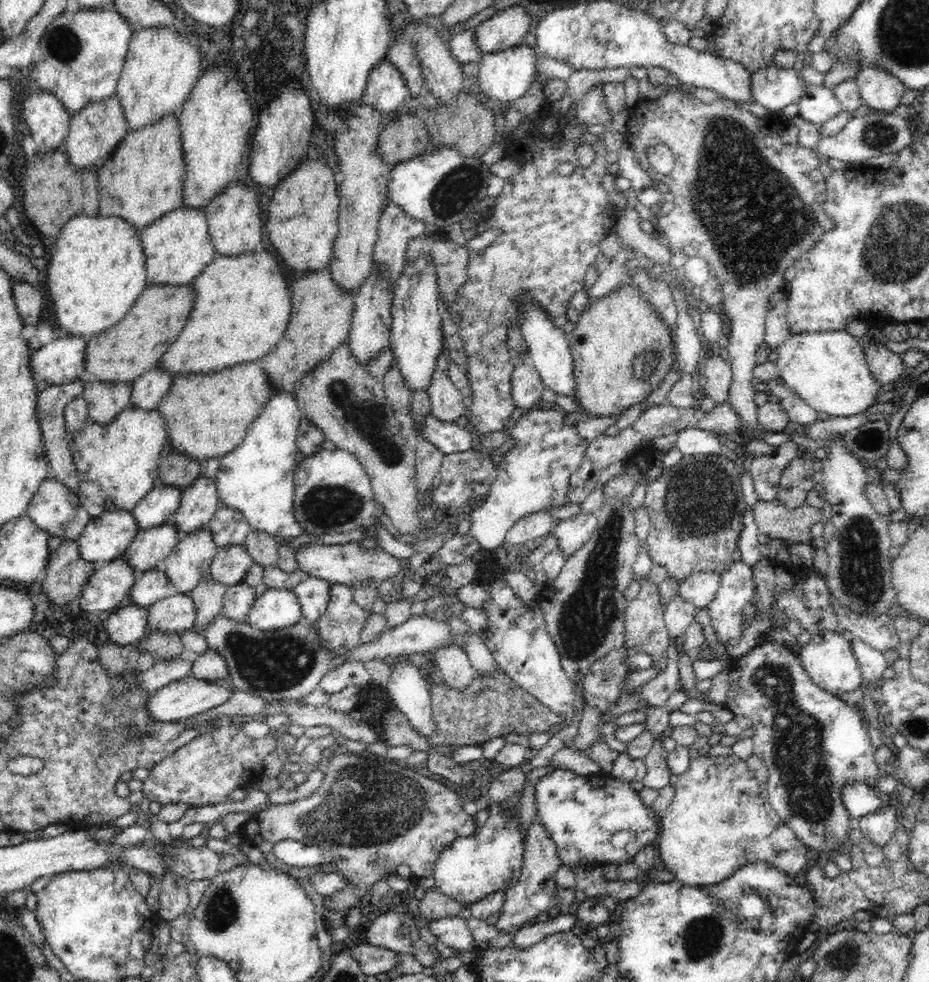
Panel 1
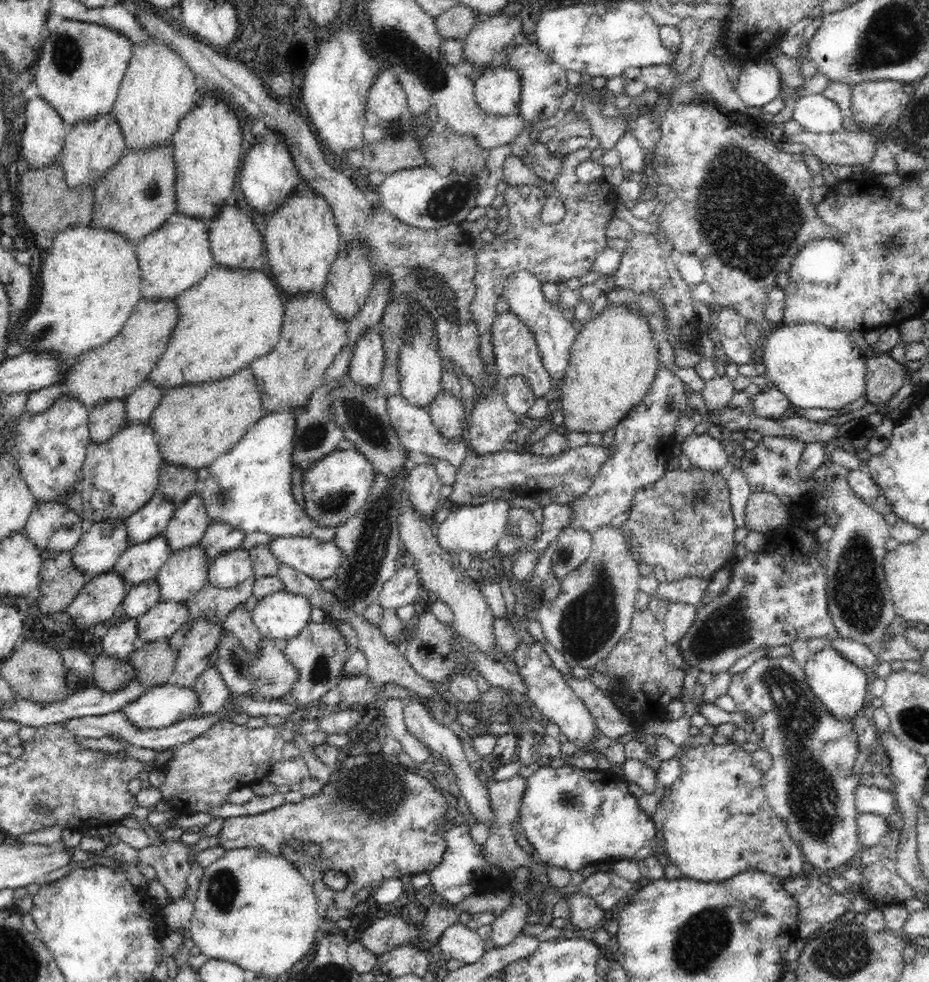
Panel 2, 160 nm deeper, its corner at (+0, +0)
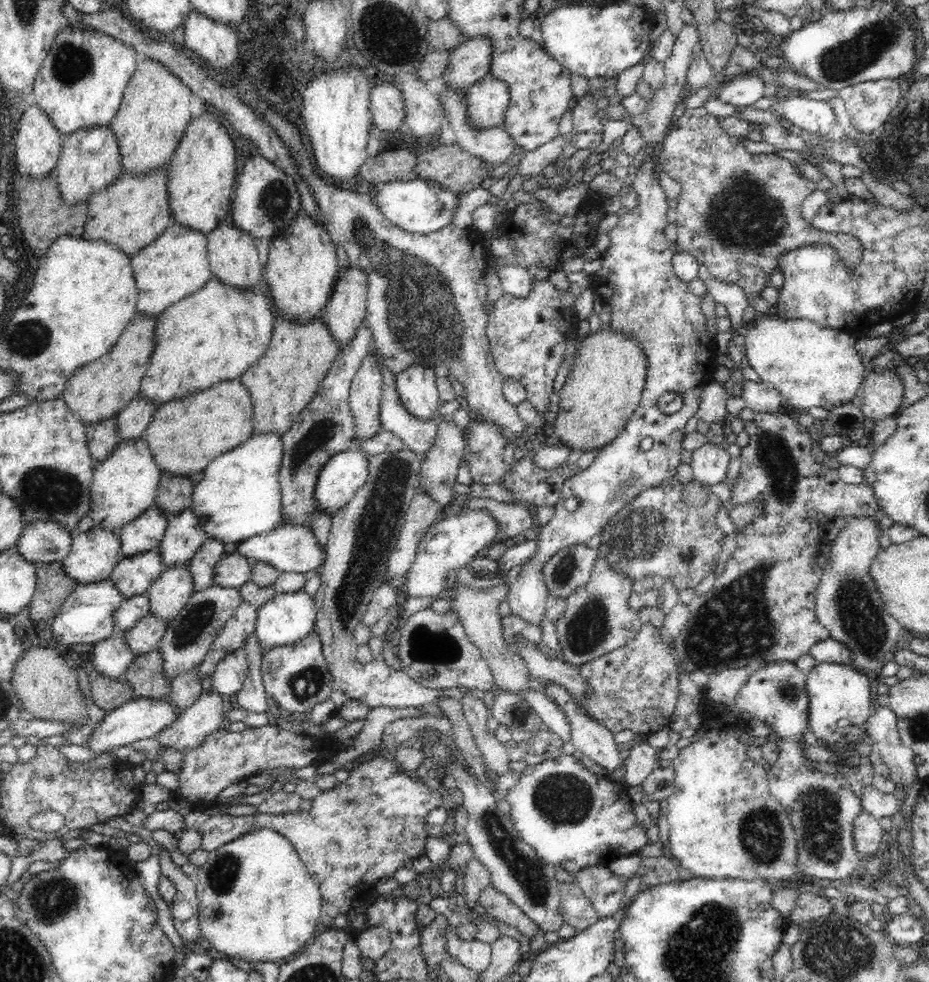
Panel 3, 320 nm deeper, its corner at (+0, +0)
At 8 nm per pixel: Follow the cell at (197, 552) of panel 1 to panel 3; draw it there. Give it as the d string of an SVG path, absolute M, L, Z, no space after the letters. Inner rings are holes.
M189 566L166 567L146 592L149 614L169 624L190 600L193 588Z

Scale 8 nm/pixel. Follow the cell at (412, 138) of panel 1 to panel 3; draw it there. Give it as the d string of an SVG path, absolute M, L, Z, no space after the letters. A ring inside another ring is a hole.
M382 150L378 156L369 157L359 169L362 180L370 186L382 183L410 181L417 178L417 156L414 152L400 150Z

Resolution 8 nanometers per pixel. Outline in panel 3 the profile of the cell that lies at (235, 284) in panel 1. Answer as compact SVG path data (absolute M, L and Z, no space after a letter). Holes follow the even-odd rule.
M212 278L201 290L160 314L154 350L139 395L160 405L218 382L241 378L267 351L275 320L270 297L258 288L240 291Z

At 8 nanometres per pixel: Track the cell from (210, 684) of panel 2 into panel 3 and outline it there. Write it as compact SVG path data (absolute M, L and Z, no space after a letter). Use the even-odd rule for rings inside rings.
M214 689L209 693L203 692L197 702L181 712L156 738L164 748L174 748L180 753L193 750L194 746L200 746L206 740L208 734L223 726L222 709L222 695Z

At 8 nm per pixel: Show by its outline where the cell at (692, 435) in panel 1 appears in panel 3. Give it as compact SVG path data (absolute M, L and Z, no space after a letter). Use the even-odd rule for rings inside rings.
M704 443L691 456L695 480L706 485L725 482L730 461L725 444Z

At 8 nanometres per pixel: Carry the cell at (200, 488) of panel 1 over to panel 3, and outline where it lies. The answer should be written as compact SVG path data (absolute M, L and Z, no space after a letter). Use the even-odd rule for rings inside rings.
M191 508L168 517L167 529L157 546L163 565L165 568L189 566L190 560L207 539L207 534Z

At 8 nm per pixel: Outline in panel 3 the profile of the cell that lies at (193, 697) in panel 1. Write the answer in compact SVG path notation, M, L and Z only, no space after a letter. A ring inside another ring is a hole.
M148 698L131 699L124 702L119 708L107 711L103 719L94 727L94 731L88 738L87 747L96 755L103 755L120 748L123 745L131 745L137 740L156 737L156 735L172 721L178 718L180 712L172 705L172 699L154 700Z

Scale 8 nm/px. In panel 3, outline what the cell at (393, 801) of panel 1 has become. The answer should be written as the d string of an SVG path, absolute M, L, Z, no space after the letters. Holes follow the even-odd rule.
M380 751L371 756L362 758L348 766L350 777L344 782L337 782L332 790L322 791L313 798L312 808L309 811L298 810L288 814L262 814L231 816L228 813L218 813L204 817L196 825L200 832L199 848L213 851L226 844L230 844L247 832L270 828L286 837L300 855L306 865L310 877L317 883L322 897L321 915L318 925L327 928L333 927L333 920L339 914L347 914L351 909L354 898L366 889L374 888L376 882L382 878L392 877L399 869L407 865L411 868L411 861L420 856L426 856L426 838L428 832L424 825L424 818L435 808L441 806L445 795L438 794L429 786L422 784L413 775L402 770L389 754Z

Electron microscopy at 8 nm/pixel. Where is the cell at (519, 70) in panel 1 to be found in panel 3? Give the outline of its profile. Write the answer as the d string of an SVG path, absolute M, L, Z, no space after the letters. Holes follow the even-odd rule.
M486 75L466 90L465 118L474 128L490 128L502 124L510 102L505 82Z

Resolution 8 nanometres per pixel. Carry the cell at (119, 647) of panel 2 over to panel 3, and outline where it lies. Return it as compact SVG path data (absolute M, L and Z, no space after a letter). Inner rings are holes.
M116 632L94 647L94 668L110 679L122 679L138 656L130 651L123 632Z

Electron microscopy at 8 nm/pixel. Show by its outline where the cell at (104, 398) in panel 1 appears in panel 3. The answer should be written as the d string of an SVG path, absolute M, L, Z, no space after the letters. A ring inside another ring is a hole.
M118 416L88 426L86 438L93 464L106 460L116 448L116 444L121 441L117 433L116 418Z

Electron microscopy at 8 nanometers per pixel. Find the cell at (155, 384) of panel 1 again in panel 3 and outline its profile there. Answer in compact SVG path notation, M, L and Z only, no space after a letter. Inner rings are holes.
M134 396L130 402L117 414L119 439L138 440L144 435L146 428L153 422L153 416L158 408L151 400Z

